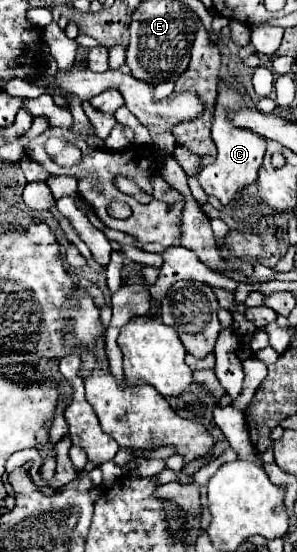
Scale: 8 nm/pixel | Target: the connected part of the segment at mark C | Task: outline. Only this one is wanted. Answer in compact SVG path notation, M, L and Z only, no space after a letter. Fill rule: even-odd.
M235 79L237 85L229 85L229 83L221 83L221 91L217 97L217 105L215 105L215 117L213 117L213 141L217 145L217 157L211 165L205 165L201 169L201 173L197 175L197 181L201 183L201 187L205 189L207 195L213 195L221 201L221 205L227 205L241 189L245 189L247 185L255 183L257 179L257 171L261 167L263 155L265 155L265 139L257 137L255 133L249 133L247 129L237 129L231 125L231 121L225 117L225 111L229 107L245 107L245 99L243 99L243 91L241 91L241 79Z

